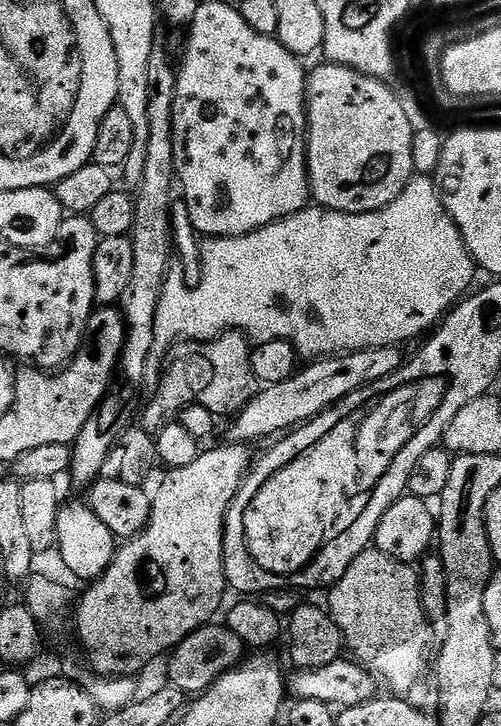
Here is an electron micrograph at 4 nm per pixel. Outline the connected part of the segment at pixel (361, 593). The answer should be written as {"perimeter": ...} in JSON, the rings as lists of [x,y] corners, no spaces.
{"perimeter":[[[369,550],[358,554],[354,562],[342,574],[342,578],[331,585],[328,596],[327,611],[332,621],[338,626],[344,638],[347,651],[373,676],[384,680],[393,688],[393,693],[408,694],[420,680],[424,672],[424,659],[428,656],[429,621],[424,614],[423,602],[420,600],[420,581],[413,565],[403,564],[386,554]]]}

